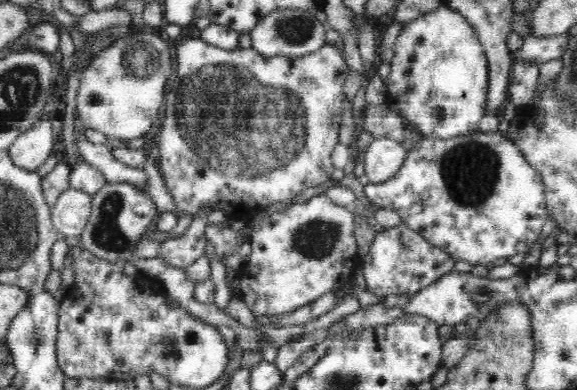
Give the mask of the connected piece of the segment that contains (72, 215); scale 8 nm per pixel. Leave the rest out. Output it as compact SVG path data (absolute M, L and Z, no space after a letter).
M69 187L69 190L57 200L57 204L50 207L50 212L52 223L61 237L79 238L88 223L91 197L81 190Z

